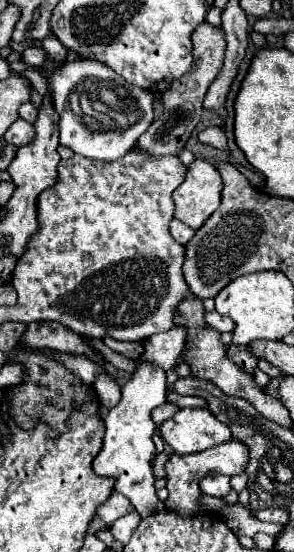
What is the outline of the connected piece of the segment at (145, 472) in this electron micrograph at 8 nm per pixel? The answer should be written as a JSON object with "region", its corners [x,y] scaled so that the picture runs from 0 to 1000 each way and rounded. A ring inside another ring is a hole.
{"region":[[[466,652],[466,667],[452,670],[446,688],[418,699],[418,717],[391,739],[378,739],[357,750],[357,793],[350,793],[350,812],[316,833],[316,851],[344,862],[384,862],[391,888],[432,899],[452,913],[452,920],[493,938],[507,931],[548,928],[561,913],[534,902],[527,895],[527,859],[514,848],[514,833],[527,830],[534,815],[514,797],[527,783],[527,764],[514,761],[514,743],[561,732],[561,714],[568,714],[568,674],[520,659],[520,656],[486,656]]]}

